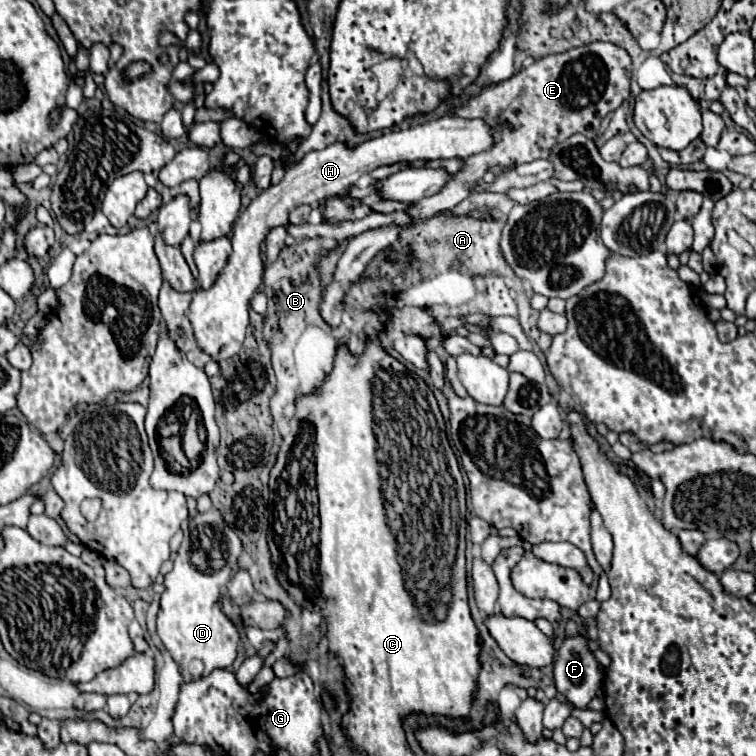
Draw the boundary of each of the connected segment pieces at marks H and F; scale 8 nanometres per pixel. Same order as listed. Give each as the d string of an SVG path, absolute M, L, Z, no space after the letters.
M440 118L420 126L410 126L404 130L392 130L378 138L372 138L356 148L346 148L344 144L332 144L320 152L306 154L300 162L294 162L280 184L270 186L238 216L232 228L232 254L226 266L214 280L214 284L204 290L194 292L190 304L190 322L196 332L196 340L212 354L216 362L224 362L238 354L244 342L248 326L250 298L258 290L264 274L264 264L260 258L260 244L264 242L272 226L286 224L286 216L300 204L318 204L334 194L350 188L362 174L370 174L378 166L386 166L400 160L438 160L438 158L468 158L472 154L484 152L494 144L494 132L484 120L464 120L464 118Z
M564 636L554 658L554 682L560 694L576 708L586 708L602 684L602 668L588 648L588 638Z

